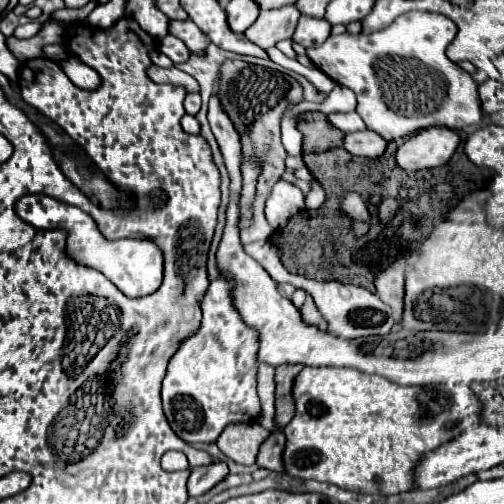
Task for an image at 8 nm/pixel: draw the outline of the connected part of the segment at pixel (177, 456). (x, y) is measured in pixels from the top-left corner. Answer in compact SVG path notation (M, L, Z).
M169 451L161 458L161 466L166 471L190 468L186 456L179 451Z

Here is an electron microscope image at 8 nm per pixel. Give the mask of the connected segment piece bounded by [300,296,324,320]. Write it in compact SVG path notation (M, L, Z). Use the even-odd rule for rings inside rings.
M310 296L306 298L306 304L300 308L300 312L302 312L304 320L320 320L320 318L324 318L324 316L320 314L320 310L316 308L316 304L314 304L314 300L312 300Z

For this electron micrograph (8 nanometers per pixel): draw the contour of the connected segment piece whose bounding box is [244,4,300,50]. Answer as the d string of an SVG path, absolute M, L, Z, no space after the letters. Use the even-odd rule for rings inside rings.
M296 4L262 10L256 24L252 24L244 34L250 42L266 50L274 46L278 40L292 38L298 18L300 18L300 10L296 8Z

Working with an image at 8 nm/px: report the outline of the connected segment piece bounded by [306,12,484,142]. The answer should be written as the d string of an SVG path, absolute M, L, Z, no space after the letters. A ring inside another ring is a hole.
M406 12L378 32L330 36L322 46L308 48L306 52L324 74L358 96L356 112L360 118L370 130L390 142L430 126L460 130L484 120L478 84L446 56L446 46L454 36L456 24L446 16ZM386 100L398 100L400 114Z

